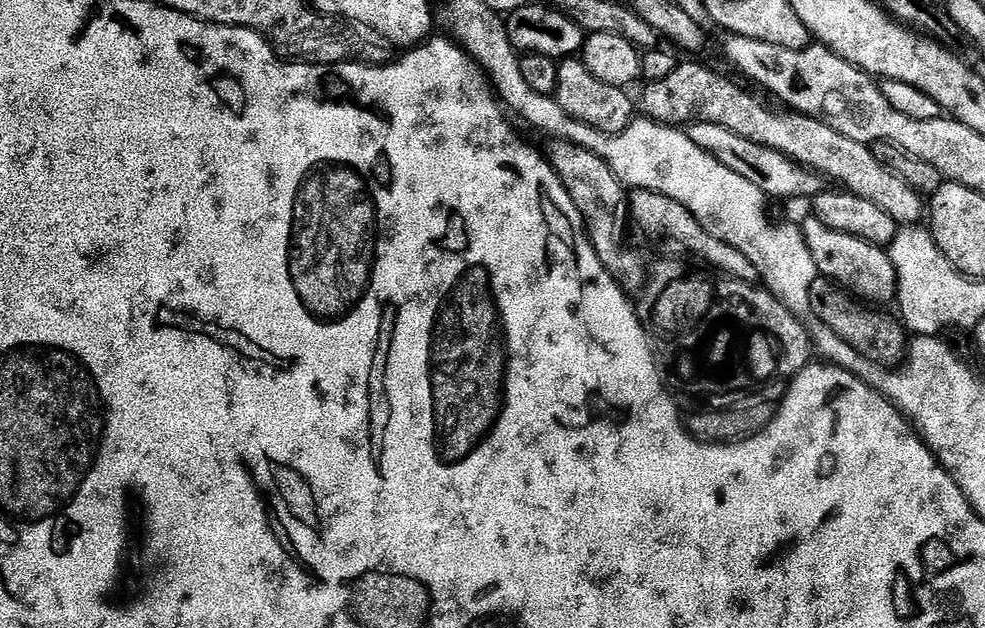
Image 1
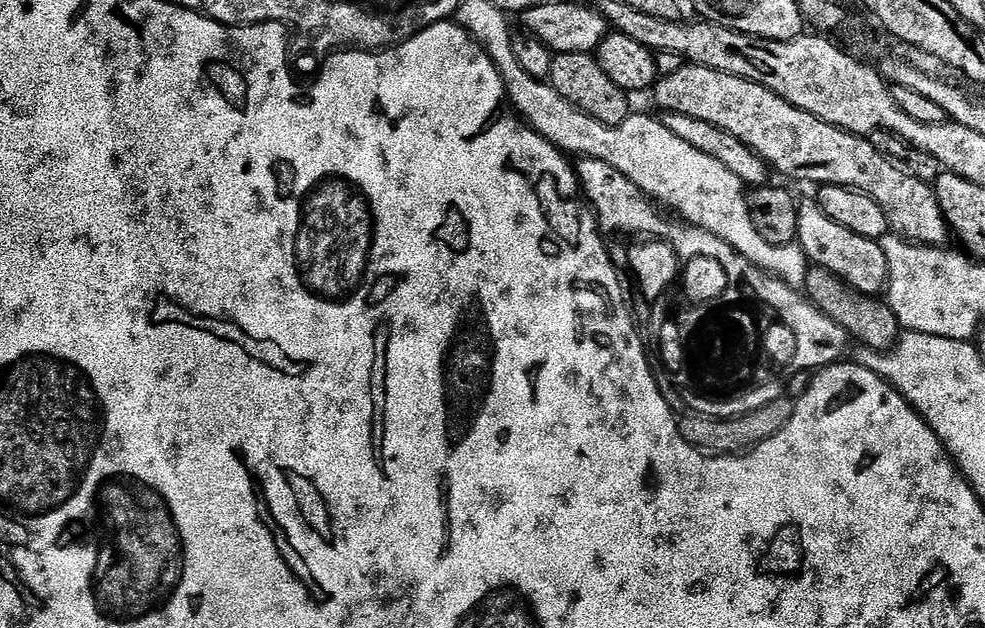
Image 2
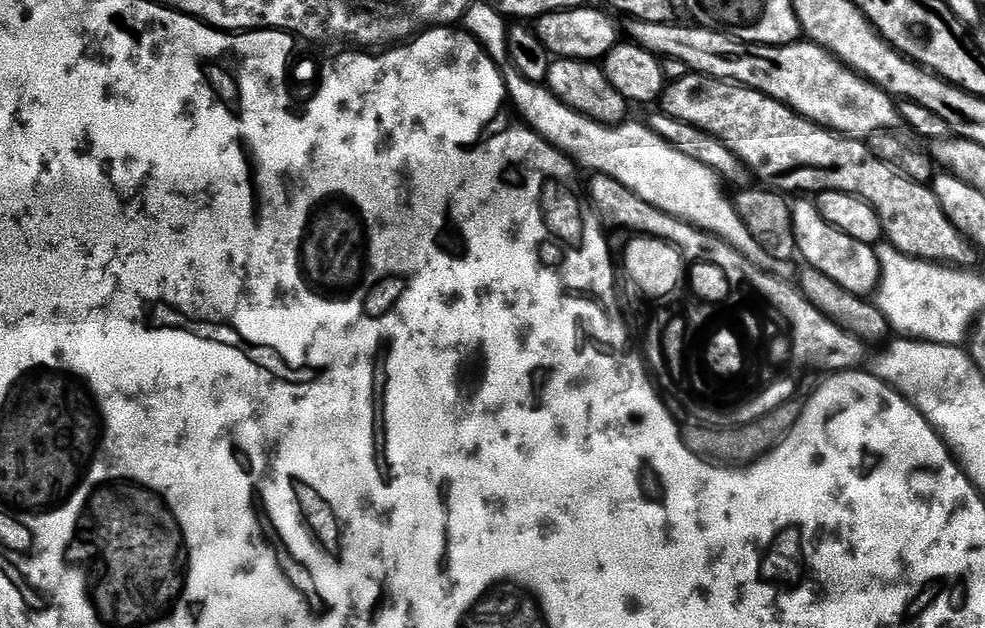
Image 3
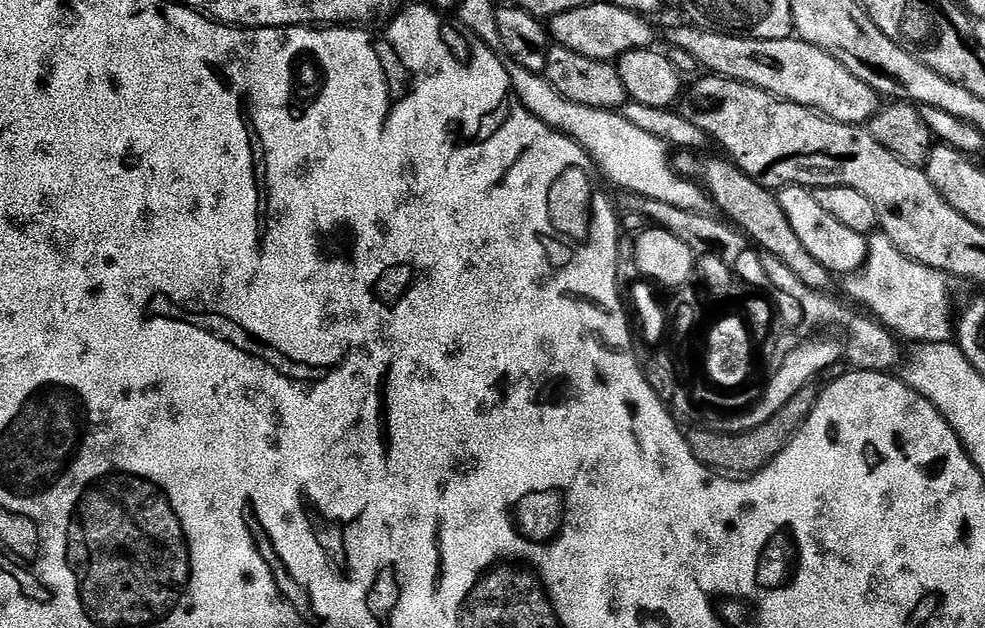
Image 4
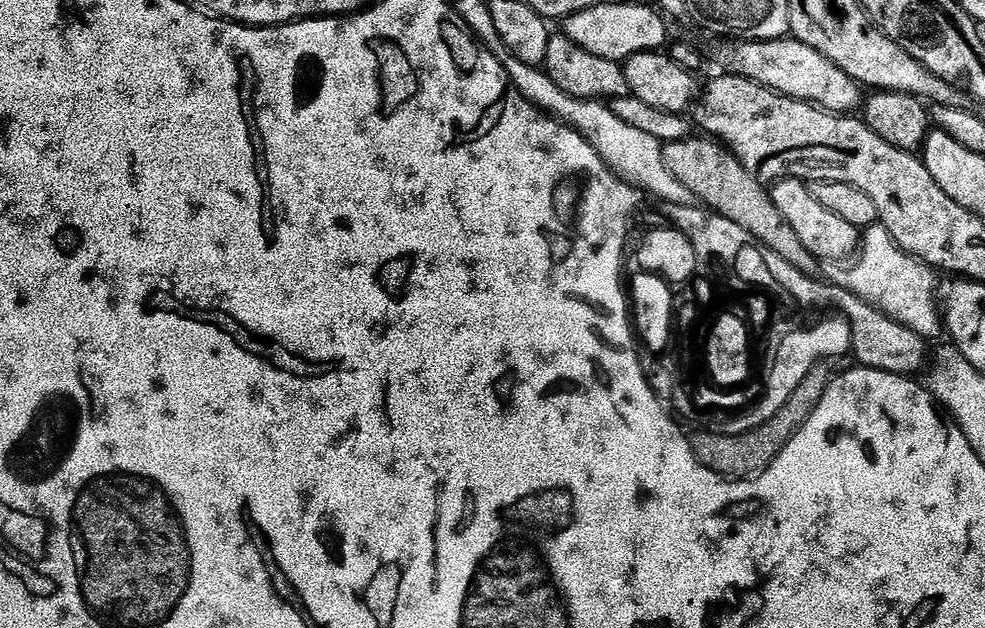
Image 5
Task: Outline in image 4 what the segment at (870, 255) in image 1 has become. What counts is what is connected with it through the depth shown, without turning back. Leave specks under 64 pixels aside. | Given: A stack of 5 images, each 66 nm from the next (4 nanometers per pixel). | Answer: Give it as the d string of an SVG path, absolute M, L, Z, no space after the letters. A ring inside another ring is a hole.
M785 185L779 191L778 198L790 226L794 229L794 234L801 239L802 246L805 246L822 266L826 266L829 272L836 276L852 275L863 266L868 256L867 237L847 229L842 222L831 217L818 202L814 201L811 189L800 185Z

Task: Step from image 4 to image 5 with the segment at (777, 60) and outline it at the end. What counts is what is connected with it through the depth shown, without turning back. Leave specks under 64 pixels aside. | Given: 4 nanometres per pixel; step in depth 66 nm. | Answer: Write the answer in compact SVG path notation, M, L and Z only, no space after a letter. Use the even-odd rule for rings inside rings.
M795 38L779 40L750 40L735 45L736 53L732 56L735 75L758 82L764 88L781 92L795 100L804 100L826 112L852 114L861 107L861 85L851 80L837 64L830 62L818 50L806 46Z

